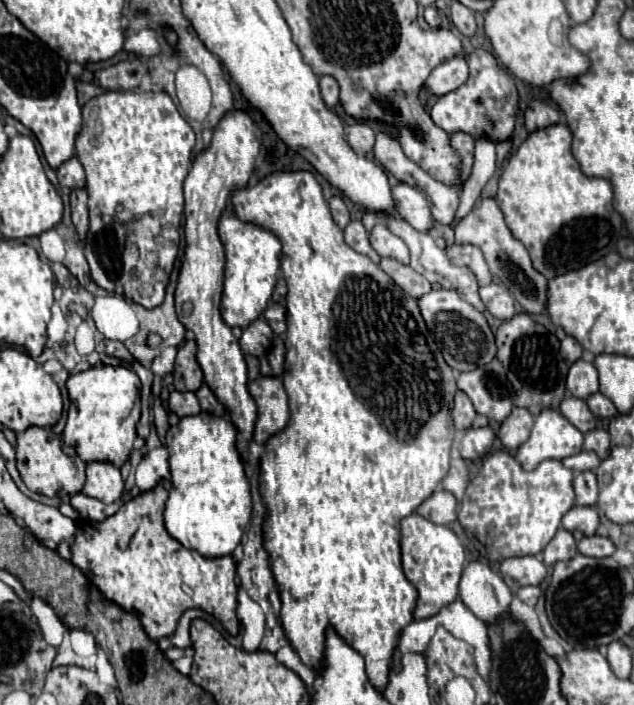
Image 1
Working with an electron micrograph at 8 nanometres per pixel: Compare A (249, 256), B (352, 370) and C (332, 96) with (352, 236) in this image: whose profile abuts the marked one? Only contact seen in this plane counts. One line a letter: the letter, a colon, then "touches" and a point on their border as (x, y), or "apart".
A: apart
B: touches (357, 251)
C: apart

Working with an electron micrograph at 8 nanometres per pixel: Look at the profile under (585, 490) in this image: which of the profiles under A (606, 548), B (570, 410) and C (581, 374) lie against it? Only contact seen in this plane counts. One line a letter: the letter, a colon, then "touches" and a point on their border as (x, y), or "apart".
A: apart
B: apart
C: apart

